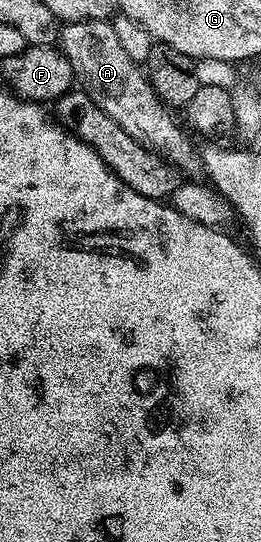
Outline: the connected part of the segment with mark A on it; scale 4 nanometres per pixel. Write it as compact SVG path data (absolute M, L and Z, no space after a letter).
M87 20L66 23L59 32L59 46L71 64L78 87L84 90L87 96L91 96L94 104L103 108L103 112L107 112L107 116L111 116L111 120L115 120L115 124L119 124L119 128L127 132L127 136L131 136L153 154L168 162L182 175L197 176L195 174L202 173L203 167L198 151L195 146L193 150L192 144L185 136L186 131L181 131L173 123L173 118L169 115L172 113L153 91L146 71L133 62L131 56L127 56L127 52L123 52L123 44L119 44L117 30L110 21Z

